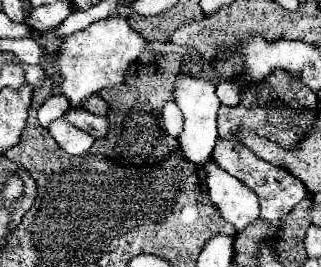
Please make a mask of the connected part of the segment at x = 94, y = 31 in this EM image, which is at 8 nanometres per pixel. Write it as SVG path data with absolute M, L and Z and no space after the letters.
M95 22L89 28L71 34L65 38L61 56L59 56L59 66L61 66L61 94L69 98L71 106L81 106L83 98L93 96L101 88L115 86L123 80L125 68L137 60L145 50L149 52L179 52L177 46L169 42L159 42L159 40L147 40L145 36L137 34L129 22Z

